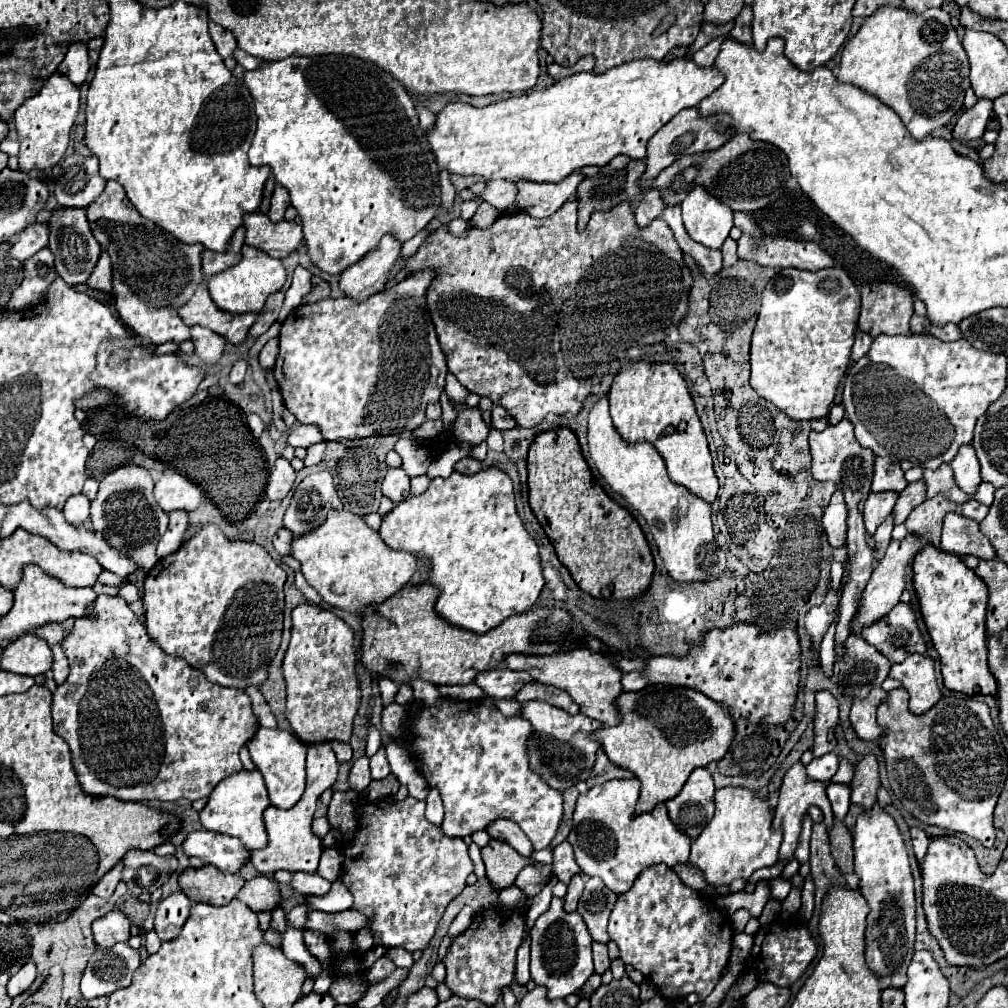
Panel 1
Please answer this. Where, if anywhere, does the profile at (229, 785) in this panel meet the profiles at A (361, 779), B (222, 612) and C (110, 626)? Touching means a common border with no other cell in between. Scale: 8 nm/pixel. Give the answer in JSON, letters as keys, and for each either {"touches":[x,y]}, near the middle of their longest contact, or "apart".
{"A":"apart","B":"apart","C":{"touches":[224,779]}}

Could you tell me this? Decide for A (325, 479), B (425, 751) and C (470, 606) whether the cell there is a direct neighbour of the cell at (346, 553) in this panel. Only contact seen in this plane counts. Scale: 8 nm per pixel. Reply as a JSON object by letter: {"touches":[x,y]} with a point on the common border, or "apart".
{"A":{"touches":[321,524]},"B":"apart","C":{"touches":[396,546]}}

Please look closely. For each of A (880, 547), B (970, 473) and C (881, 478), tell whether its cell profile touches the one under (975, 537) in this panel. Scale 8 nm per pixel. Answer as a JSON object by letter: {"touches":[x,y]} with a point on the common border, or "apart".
{"A":"apart","B":"apart","C":"apart"}

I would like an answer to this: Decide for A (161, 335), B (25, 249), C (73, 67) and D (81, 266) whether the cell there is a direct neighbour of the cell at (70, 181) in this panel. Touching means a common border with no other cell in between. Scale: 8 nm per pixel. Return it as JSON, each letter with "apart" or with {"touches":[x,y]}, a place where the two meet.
{"A":{"touches":[98,195]},"B":"apart","C":"apart","D":{"touches":[74,207]}}

